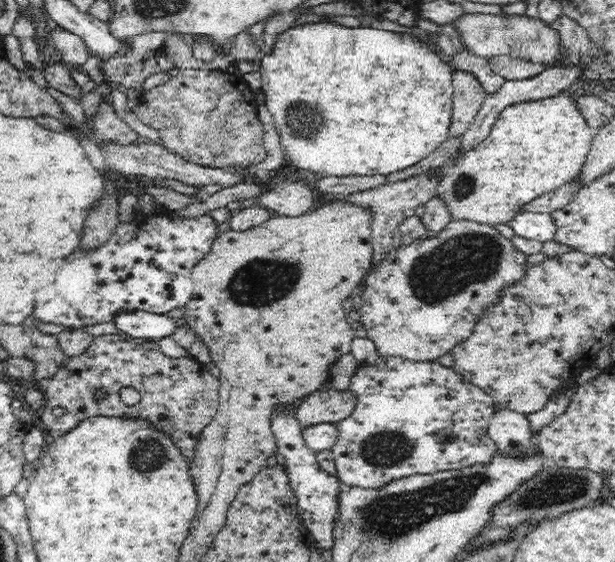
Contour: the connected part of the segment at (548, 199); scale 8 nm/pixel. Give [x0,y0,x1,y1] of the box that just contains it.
[524,168,584,212]

